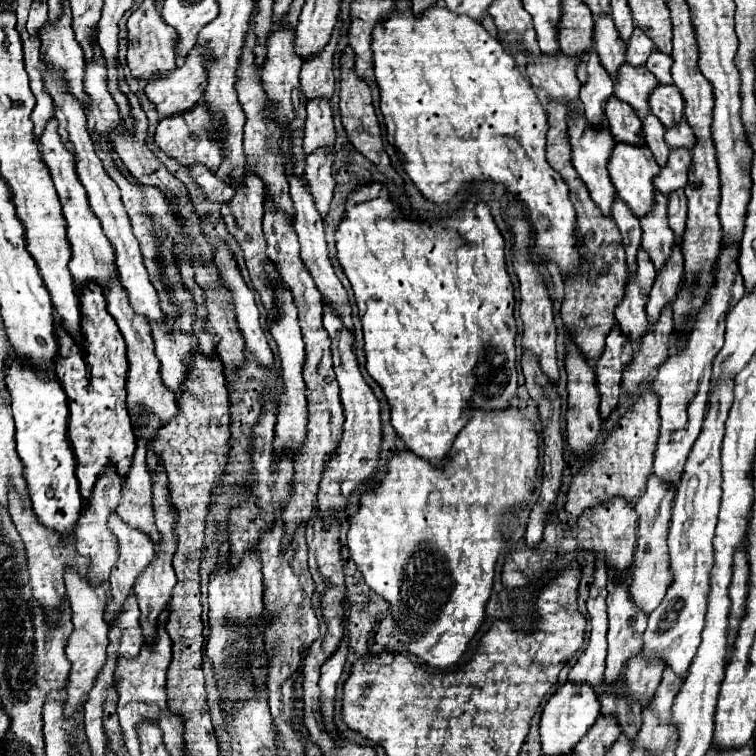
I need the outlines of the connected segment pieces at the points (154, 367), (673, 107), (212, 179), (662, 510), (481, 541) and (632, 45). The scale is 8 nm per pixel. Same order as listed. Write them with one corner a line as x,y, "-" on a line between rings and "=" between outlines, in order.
115,275
111,277
107,285
107,311
119,325
121,335
125,337
127,343
127,361
129,361
129,373
127,373
127,407
135,415
139,411
149,411
155,413
161,421
167,421
167,417
175,415
175,397
173,391
169,391
161,379
161,365
159,359
153,351
153,341
151,341
151,327
145,317
133,311
129,303
129,295
121,285
121,279
=
657,85
649,95
651,113
665,125
675,125
683,117
683,99
675,85
=
193,165
191,175
193,175
195,183
203,189
203,195
211,203
229,203
233,199
235,189
231,185
219,181
217,175
211,173
209,169
203,169
203,165
=
649,477
647,479
647,491
645,495
637,501
635,511
639,515
639,539
637,539
637,549
635,549
635,569
633,569
633,579
631,579
631,599
643,609
643,611
651,611
657,609
659,601
663,601
665,593
667,593
667,585
671,585
673,581
673,573
671,573
671,563
667,557
667,529
671,523
671,505
675,499
675,489
667,483
661,481
659,477
=
511,403
509,407
493,413
485,413
485,411
475,411
473,417
469,419
469,423
459,431
459,435
455,437
449,453
445,455
443,459
443,465
431,465
429,461
421,459
419,455
411,453
409,449
403,449
403,451
395,451
387,463
387,475
383,477
383,481
373,487
371,491
365,491
359,499
359,511
351,517
349,521
349,533
347,533
347,545
351,549
351,557
353,561
357,563
359,571
363,573
365,577
365,583
375,591
379,593
383,599
389,601
391,609
393,609
393,617
395,621
399,621
399,627
401,629
407,629
409,635
415,639
411,645
409,645
409,651
423,659
427,665
431,667
437,667
437,669
449,669
453,667
455,663
459,663
461,655
465,653
469,641
473,639
473,635
477,633
477,629
481,627
483,623
483,617
485,617
485,605
487,605
487,599
491,595
491,587
493,587
493,573
495,573
495,563
497,563
497,557
501,553
501,549
505,547
505,541
501,537
501,519
503,519
503,513
507,509
515,509
523,503
527,503
527,499
533,495
533,489
535,489
535,473
537,473
537,455
539,455
539,449
537,449
537,443
539,443
539,437
537,437
537,431
535,431
535,423
529,421
521,409
517,407
517,403
=
635,27
633,35
631,35
629,43
627,43
627,61
631,65
637,65
637,67
645,65
647,57
651,55
651,49
655,49
653,41
643,33
643,29

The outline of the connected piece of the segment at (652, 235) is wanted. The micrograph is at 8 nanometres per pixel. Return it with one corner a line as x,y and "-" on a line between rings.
655,191
655,205
645,217
641,217
641,229
643,229
641,245
651,255
651,261
659,271
665,265
667,257
671,255
675,243
675,235
667,225
667,197
663,193

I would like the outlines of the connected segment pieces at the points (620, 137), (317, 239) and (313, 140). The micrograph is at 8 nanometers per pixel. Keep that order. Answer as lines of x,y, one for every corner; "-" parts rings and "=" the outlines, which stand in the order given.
609,97
605,115
609,121
609,129
615,137
615,141
631,143
631,145
643,145
643,131
641,131
641,119
637,117
635,109
627,105
625,101
619,101
617,97
=
287,173
287,179
289,179
289,185
291,185
291,199
293,199
293,205
295,205
295,231
297,231
297,237
299,237
299,243
301,243
301,259
307,267
307,271
311,273
313,281
315,281
315,287
321,291
323,295
323,303
333,307
335,313
341,317
343,325
353,331
353,321
351,321
351,305
349,305
349,299
347,299
347,291
345,287
341,285
341,281
335,277
335,271
333,271
333,265
329,261
329,255
327,255
327,241
325,241
325,231
323,231
323,219
319,217
319,211
315,209
315,203
313,203
313,197
307,189
307,183
291,173
=
315,99
307,103
307,121
305,121
305,153
313,153
315,149
333,149
335,145
335,127
333,115
327,99

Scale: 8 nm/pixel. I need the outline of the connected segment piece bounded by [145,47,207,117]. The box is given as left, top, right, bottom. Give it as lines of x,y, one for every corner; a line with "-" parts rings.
195,47
181,67
165,77
155,77
147,83
145,95
155,105
161,117
173,117
193,109
207,87
205,49

